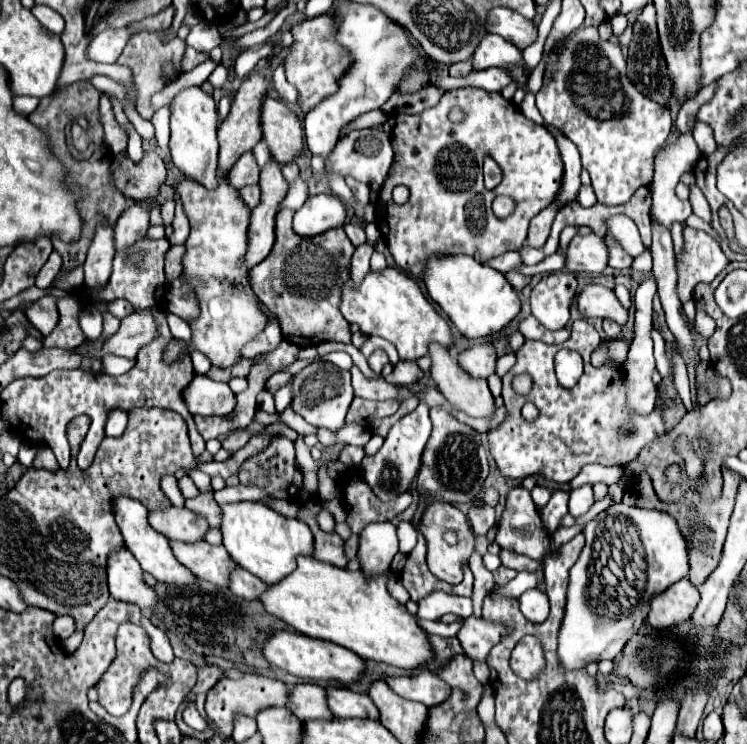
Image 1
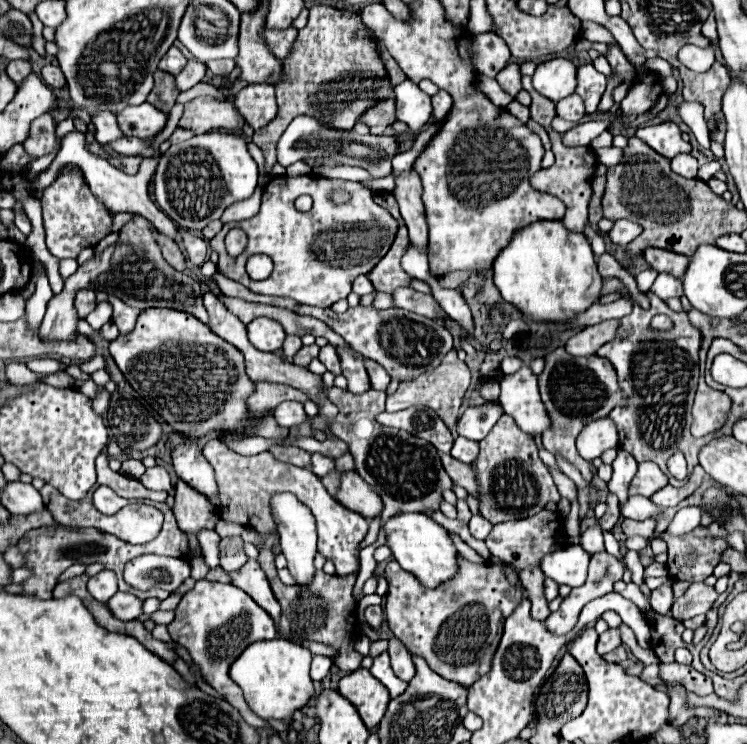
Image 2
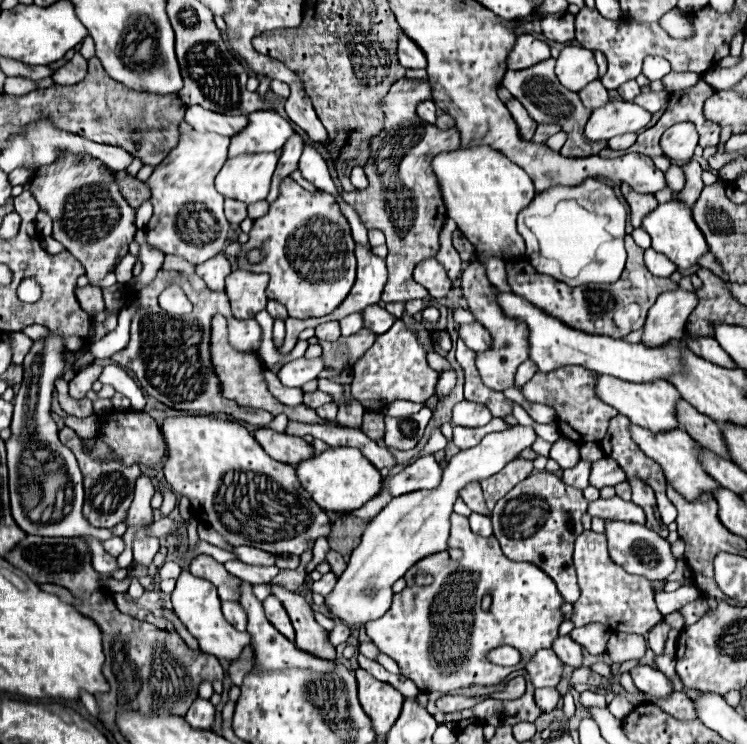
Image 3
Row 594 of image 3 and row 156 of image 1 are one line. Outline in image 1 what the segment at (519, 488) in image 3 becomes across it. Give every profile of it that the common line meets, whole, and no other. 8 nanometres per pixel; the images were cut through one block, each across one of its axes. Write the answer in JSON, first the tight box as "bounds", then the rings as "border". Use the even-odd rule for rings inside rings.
{"bounds":[552,128,580,206],"border":[[[552,128],[552,134],[554,138],[558,140],[558,148],[560,148],[560,154],[562,154],[562,160],[564,160],[564,180],[562,180],[562,190],[558,192],[556,200],[566,206],[570,204],[572,200],[576,200],[576,194],[578,194],[578,188],[580,188],[580,156],[578,156],[578,150],[576,146],[556,128]]]}

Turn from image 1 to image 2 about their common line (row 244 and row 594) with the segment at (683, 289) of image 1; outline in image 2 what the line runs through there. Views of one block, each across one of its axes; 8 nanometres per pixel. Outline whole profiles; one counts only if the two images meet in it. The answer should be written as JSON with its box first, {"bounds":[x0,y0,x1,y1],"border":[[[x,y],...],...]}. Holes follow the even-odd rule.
{"bounds":[672,582,718,620],"border":[[[694,582],[686,590],[684,596],[676,598],[672,604],[672,618],[688,620],[700,614],[710,612],[712,604],[718,600],[718,592],[714,586],[706,586],[704,582]]]}

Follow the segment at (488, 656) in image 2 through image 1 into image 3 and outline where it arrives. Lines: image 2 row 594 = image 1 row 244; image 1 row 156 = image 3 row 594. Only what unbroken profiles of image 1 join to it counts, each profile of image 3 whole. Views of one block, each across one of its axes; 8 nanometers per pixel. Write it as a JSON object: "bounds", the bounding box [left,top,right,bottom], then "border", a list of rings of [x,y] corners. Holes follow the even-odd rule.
{"bounds":[366,514,564,694],"border":[[[460,514],[450,516],[450,538],[448,538],[448,548],[460,548],[462,558],[452,560],[448,550],[424,556],[420,562],[416,562],[408,572],[406,572],[406,588],[400,594],[394,594],[390,610],[372,622],[366,622],[366,634],[370,640],[396,664],[400,666],[400,672],[416,682],[416,686],[422,692],[444,692],[452,694],[462,688],[470,686],[498,686],[506,680],[510,672],[522,670],[526,662],[542,648],[550,648],[552,640],[558,636],[558,626],[564,620],[562,604],[564,598],[556,590],[552,578],[548,578],[540,568],[532,566],[530,562],[514,562],[508,560],[502,550],[498,540],[484,538],[478,534],[472,534],[468,526],[468,518]],[[416,570],[426,570],[428,574],[434,576],[434,582],[430,586],[416,586],[414,584],[414,574]],[[490,592],[492,594],[492,606],[490,610],[482,610],[482,596]],[[498,646],[514,646],[522,654],[522,662],[516,666],[498,666],[488,662],[488,652]]]}

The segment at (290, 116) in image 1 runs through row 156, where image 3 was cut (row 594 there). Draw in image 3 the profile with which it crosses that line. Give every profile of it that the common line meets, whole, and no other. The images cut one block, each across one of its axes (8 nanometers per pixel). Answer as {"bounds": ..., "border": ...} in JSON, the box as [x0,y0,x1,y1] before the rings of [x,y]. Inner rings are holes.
{"bounds":[270,584,336,660],"border":[[[270,584],[270,590],[284,604],[284,608],[292,620],[292,626],[296,630],[296,640],[294,640],[296,646],[316,658],[336,660],[336,650],[328,640],[328,632],[316,624],[310,604],[300,594],[290,592],[282,586]]]}

